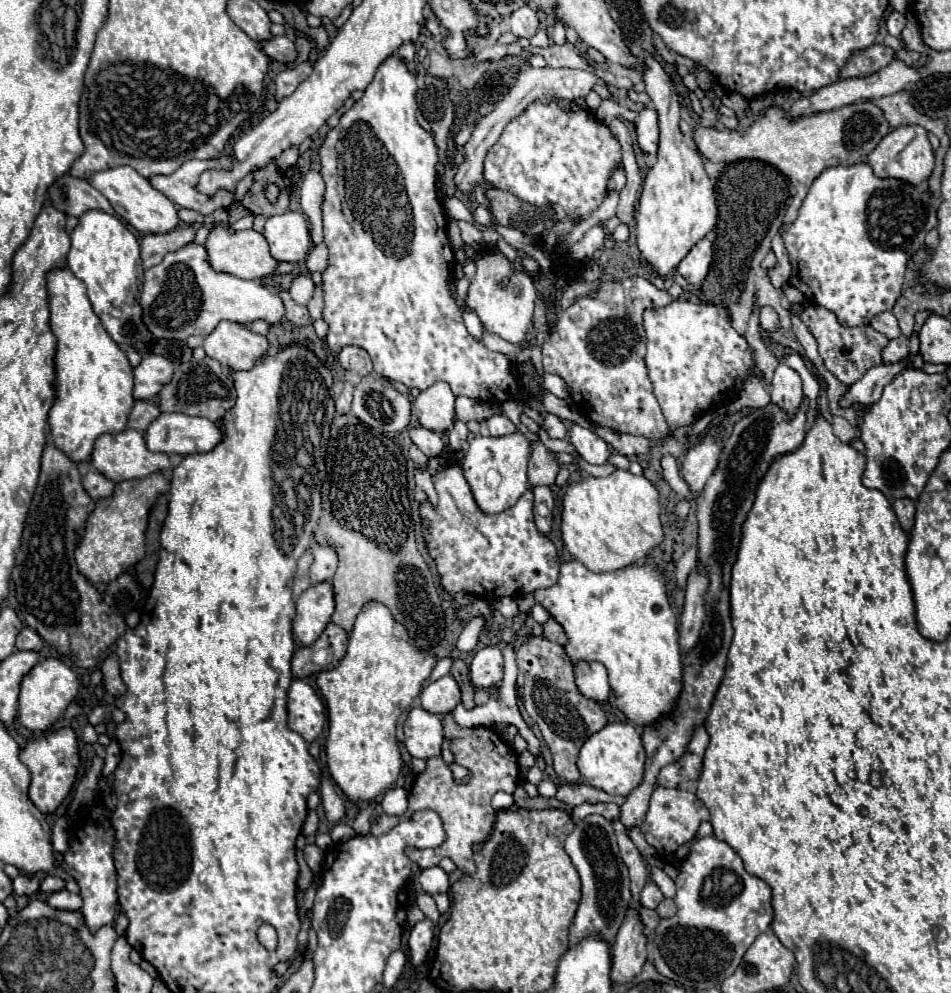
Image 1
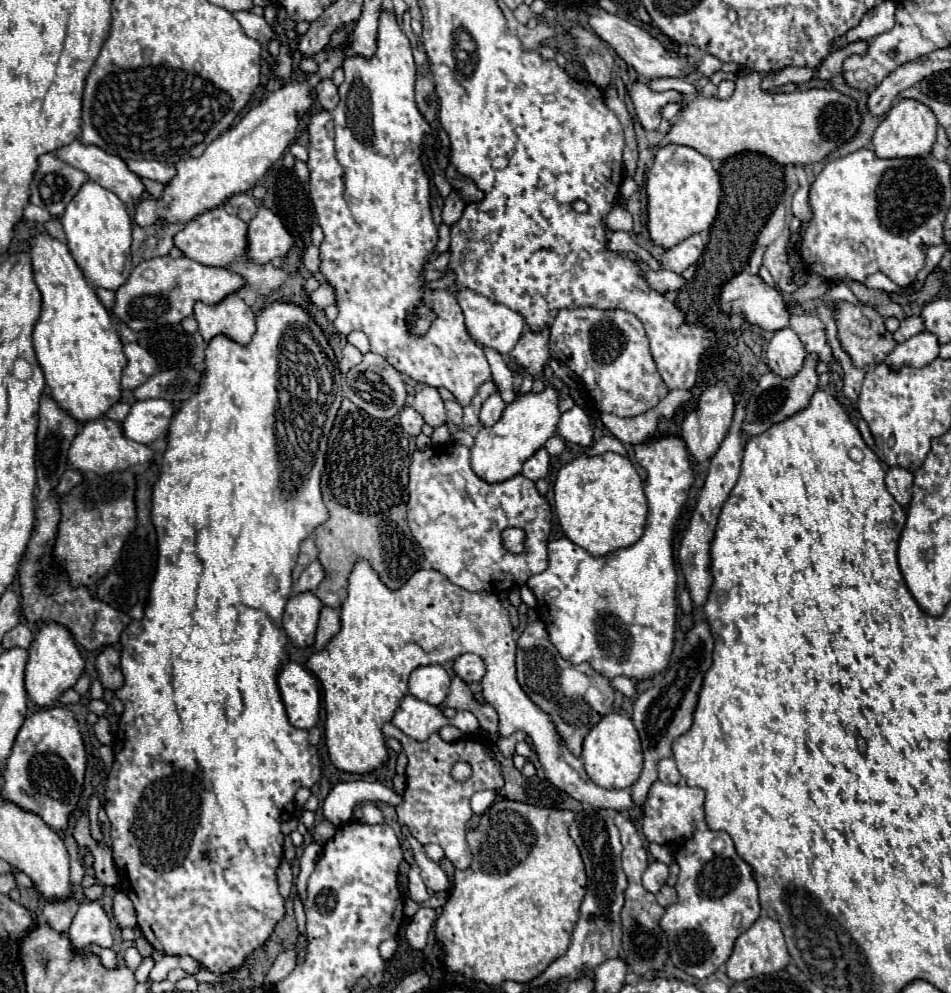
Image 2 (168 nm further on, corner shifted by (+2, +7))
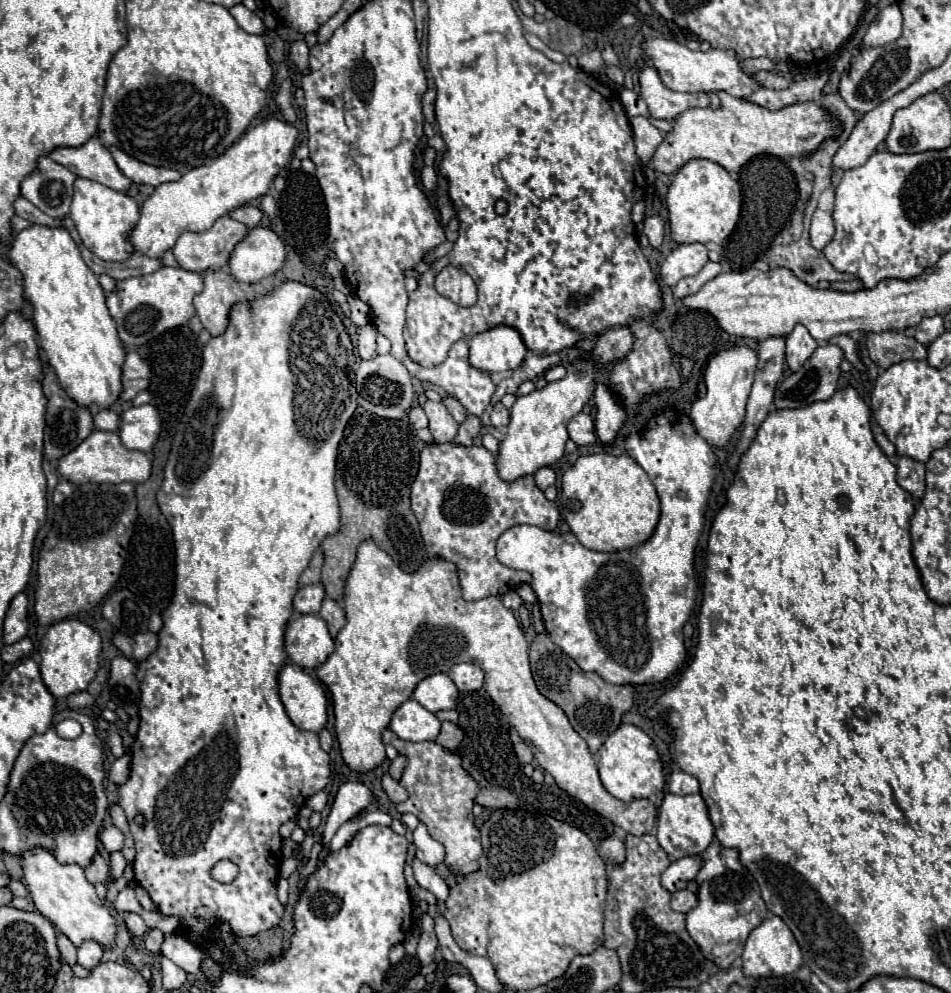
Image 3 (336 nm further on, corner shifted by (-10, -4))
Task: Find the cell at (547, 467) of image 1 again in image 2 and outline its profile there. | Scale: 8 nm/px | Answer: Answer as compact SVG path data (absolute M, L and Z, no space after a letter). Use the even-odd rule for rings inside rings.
M538 449L522 467L522 475L532 479L532 481L538 481L538 479L544 479L546 473L548 473L548 463L550 463L550 455L546 449Z

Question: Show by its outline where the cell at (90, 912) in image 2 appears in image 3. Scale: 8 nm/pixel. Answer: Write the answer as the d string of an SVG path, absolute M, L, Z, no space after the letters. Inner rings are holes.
M86 940L78 946L78 964L86 968L94 968L102 960L102 946L96 940Z

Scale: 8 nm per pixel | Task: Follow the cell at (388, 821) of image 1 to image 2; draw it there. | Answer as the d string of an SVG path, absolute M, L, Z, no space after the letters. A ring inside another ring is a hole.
M386 723L382 727L382 733L386 737L394 737L402 743L402 749L408 755L406 765L406 791L402 793L402 803L396 807L398 821L402 825L408 825L412 835L424 845L424 843L438 843L444 849L444 857L454 863L456 869L470 867L472 853L466 841L466 825L472 817L470 809L470 797L476 791L482 789L500 789L502 787L502 775L496 761L492 761L486 747L472 737L446 743L440 739L438 733L430 735L428 741L416 741L404 735L398 727L392 723ZM466 761L472 767L472 775L464 781L456 781L450 775L450 769L454 763Z

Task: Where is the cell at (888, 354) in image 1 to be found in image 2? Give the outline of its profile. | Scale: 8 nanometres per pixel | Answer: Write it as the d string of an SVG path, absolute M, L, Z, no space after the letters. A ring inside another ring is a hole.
M910 315L910 317L906 317L906 319L902 321L900 329L894 333L894 339L896 339L898 343L902 343L902 341L906 341L906 339L910 339L912 335L918 335L918 333L922 333L922 331L924 331L922 317L920 317L920 315Z

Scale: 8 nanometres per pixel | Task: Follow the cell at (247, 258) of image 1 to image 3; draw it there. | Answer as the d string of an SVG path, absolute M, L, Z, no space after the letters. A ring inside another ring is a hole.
M222 216L206 232L186 232L178 238L174 246L174 256L184 270L190 272L208 272L220 270L228 264L228 258L234 246L248 234L248 228L242 222Z

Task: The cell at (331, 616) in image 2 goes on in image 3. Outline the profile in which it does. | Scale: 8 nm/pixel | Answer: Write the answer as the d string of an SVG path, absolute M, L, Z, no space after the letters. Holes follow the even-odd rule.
M326 598L324 604L322 604L322 610L320 610L320 616L328 622L328 630L330 630L330 634L336 638L338 632L342 630L342 626L346 624L346 614L344 614L342 604Z

